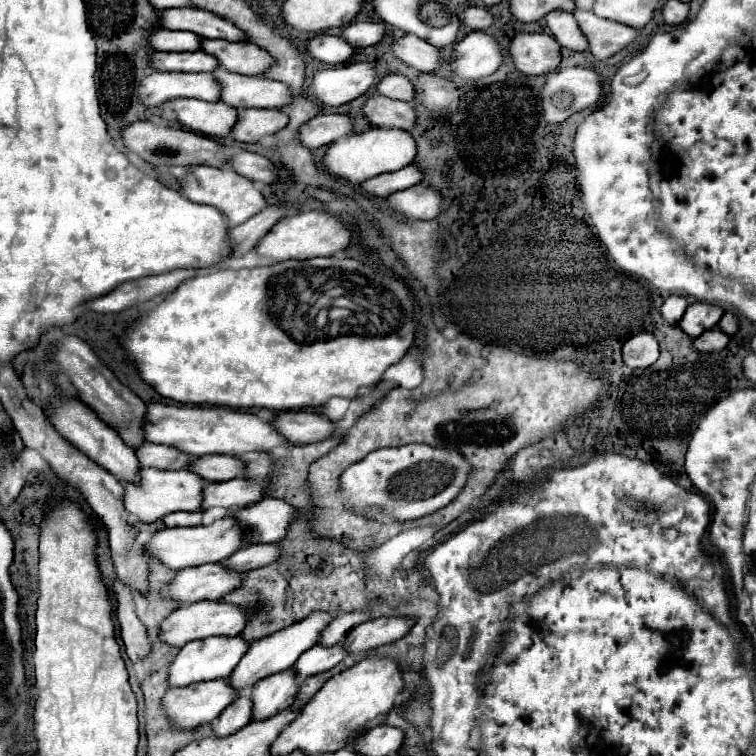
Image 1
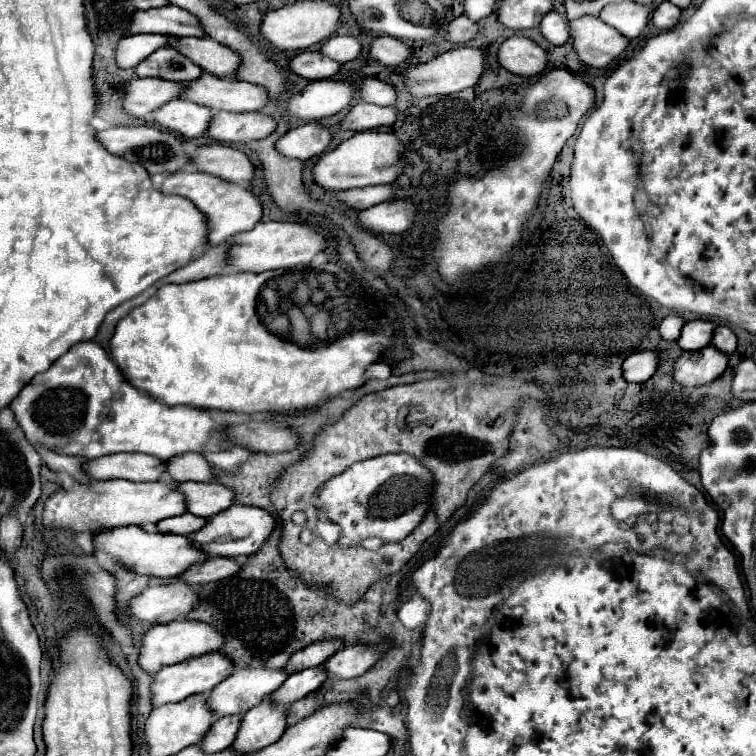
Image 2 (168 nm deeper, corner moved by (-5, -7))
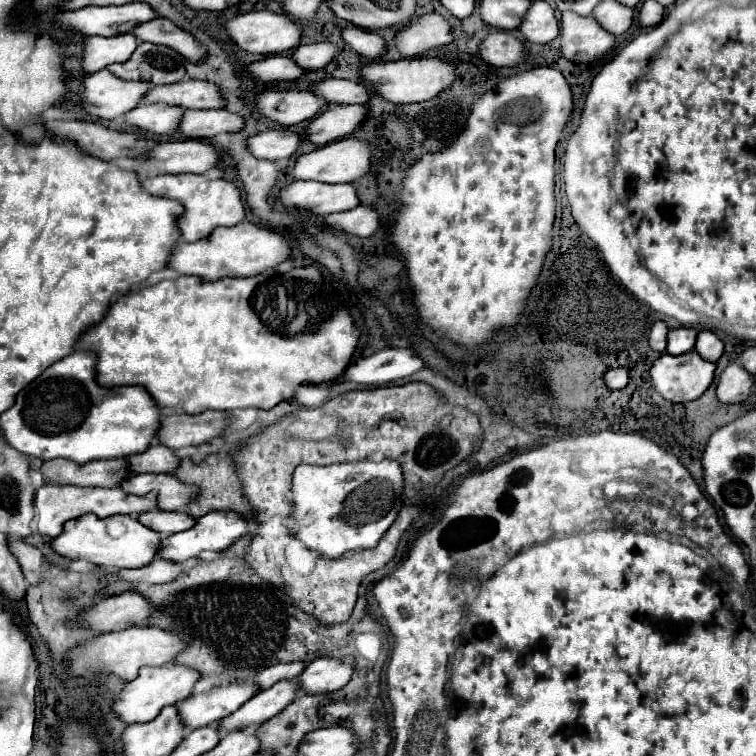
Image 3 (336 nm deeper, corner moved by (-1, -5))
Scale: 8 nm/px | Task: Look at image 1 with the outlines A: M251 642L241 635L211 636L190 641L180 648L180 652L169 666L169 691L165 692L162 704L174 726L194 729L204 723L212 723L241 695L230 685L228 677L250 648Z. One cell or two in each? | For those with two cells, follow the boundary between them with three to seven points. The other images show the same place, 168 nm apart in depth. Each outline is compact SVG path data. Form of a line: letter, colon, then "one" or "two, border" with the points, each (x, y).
A: two, border (227, 678), (219, 677), (199, 680), (183, 686), (170, 687)

